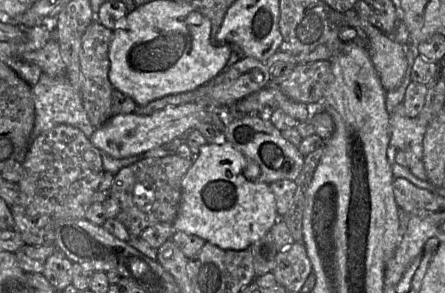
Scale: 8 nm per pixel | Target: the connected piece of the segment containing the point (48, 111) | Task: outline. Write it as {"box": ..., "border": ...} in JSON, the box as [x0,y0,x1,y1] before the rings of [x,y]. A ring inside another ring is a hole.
{"box":[31,67,96,139],"border":[[[67,67],[64,77],[54,78],[43,72],[39,82],[31,86],[31,92],[35,107],[32,139],[60,124],[74,126],[80,129],[88,138],[96,130],[96,127],[92,125],[83,106],[80,93],[74,89],[67,77]]]}

